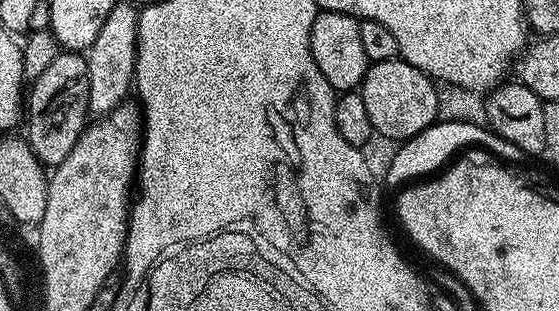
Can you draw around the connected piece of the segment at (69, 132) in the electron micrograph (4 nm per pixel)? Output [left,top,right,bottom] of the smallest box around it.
[25,51,89,166]

